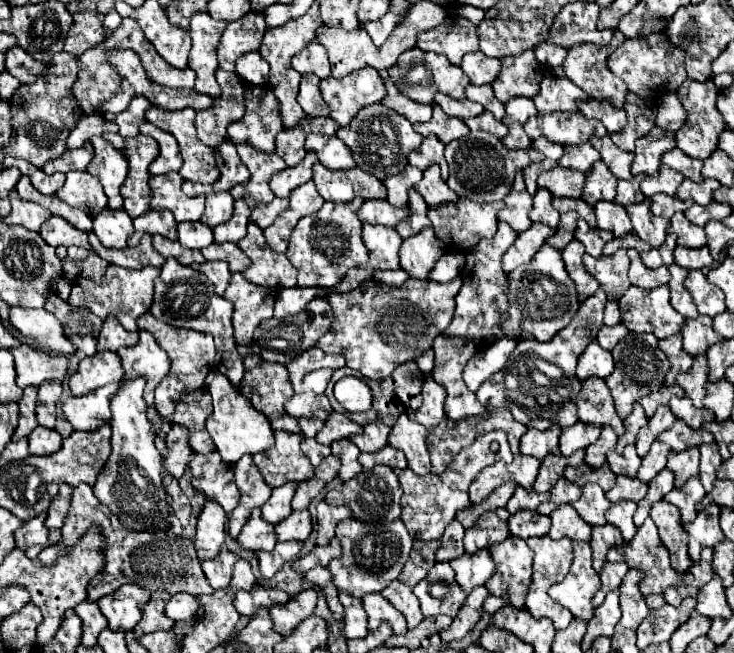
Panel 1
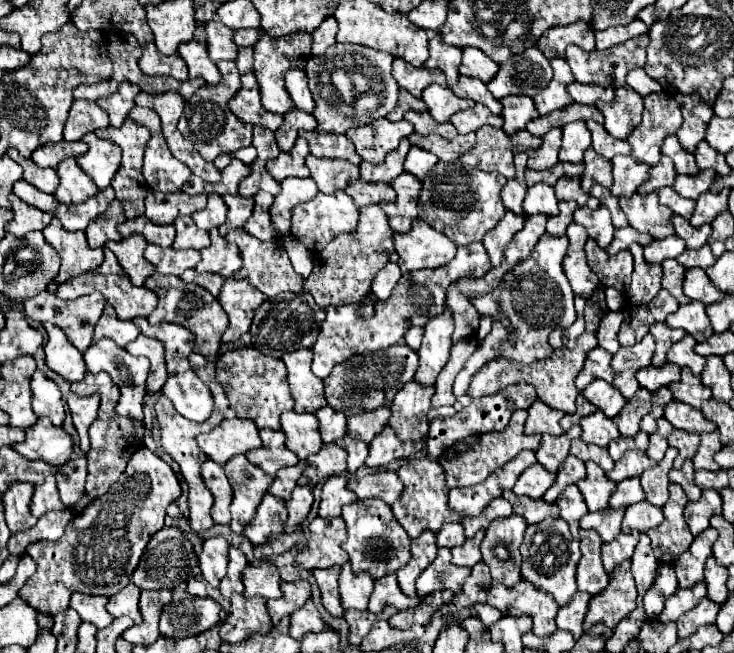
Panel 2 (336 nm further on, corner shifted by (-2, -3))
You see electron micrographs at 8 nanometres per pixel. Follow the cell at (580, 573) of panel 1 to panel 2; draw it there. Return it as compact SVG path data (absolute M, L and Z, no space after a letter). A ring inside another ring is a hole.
M581 530L581 560L577 566L577 586L581 592L587 592L591 596L601 594L607 584L609 584L609 576L603 568L601 562L601 540L597 532L591 530Z

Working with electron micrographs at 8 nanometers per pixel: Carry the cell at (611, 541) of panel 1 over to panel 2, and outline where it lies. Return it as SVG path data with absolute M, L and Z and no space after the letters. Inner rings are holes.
M607 508L607 512L589 512L581 518L581 528L583 530L595 530L603 542L611 542L619 532L621 532L621 522L623 522L625 510L617 508Z

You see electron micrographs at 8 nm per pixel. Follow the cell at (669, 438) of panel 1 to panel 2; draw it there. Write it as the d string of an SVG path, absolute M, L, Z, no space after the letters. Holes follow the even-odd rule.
M677 400L667 404L665 420L671 422L673 428L685 430L691 434L703 434L703 432L715 432L717 430L709 420L703 420L701 410L687 408L687 404L679 404Z

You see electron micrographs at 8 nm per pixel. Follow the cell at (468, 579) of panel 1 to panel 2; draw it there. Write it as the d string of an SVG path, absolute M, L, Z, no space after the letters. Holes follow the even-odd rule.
M479 530L473 538L467 538L463 546L459 548L451 548L451 554L453 554L453 564L457 566L475 566L477 562L483 560L481 556L481 542L483 542L483 536L485 536L485 530Z

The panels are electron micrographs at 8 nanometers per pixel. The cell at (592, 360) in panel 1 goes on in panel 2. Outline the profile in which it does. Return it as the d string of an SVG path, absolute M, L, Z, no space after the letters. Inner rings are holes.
M601 346L593 348L589 354L587 354L587 360L585 360L585 366L583 370L579 372L575 384L579 390L583 390L587 384L591 384L593 380L601 378L601 380L607 380L611 382L613 380L613 368L611 368L611 354L607 350L603 350Z

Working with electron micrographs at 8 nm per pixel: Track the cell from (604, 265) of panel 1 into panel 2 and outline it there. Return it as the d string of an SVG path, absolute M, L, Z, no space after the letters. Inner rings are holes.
M587 240L585 244L587 264L591 270L599 276L601 286L615 288L625 294L627 284L631 284L631 272L633 272L633 256L629 250L621 250L615 256L609 256L603 248L595 244L595 240Z

